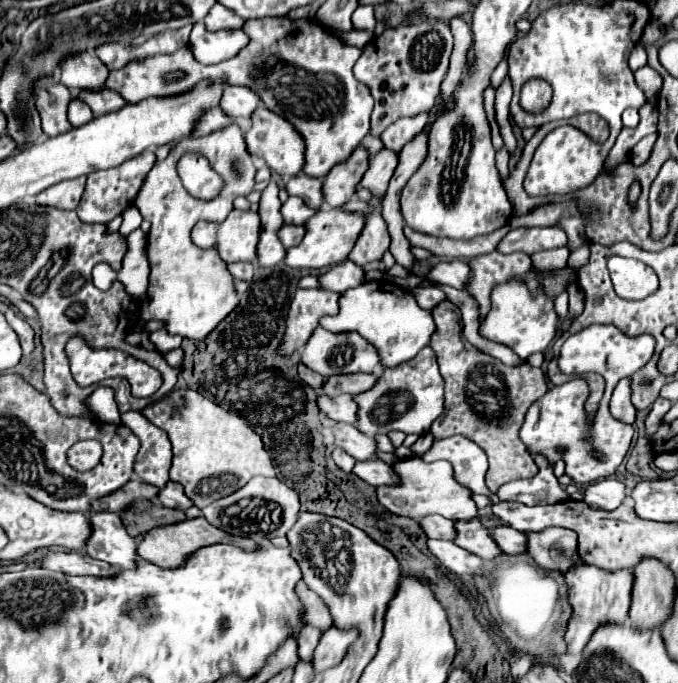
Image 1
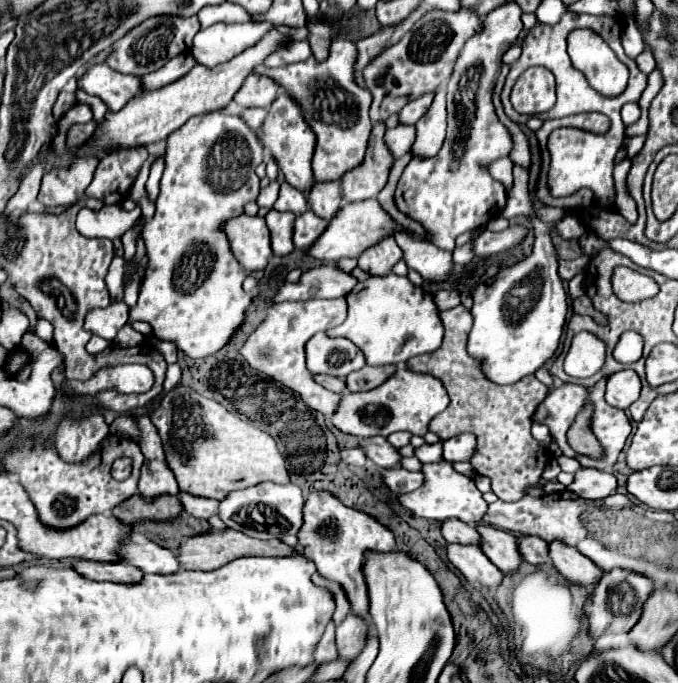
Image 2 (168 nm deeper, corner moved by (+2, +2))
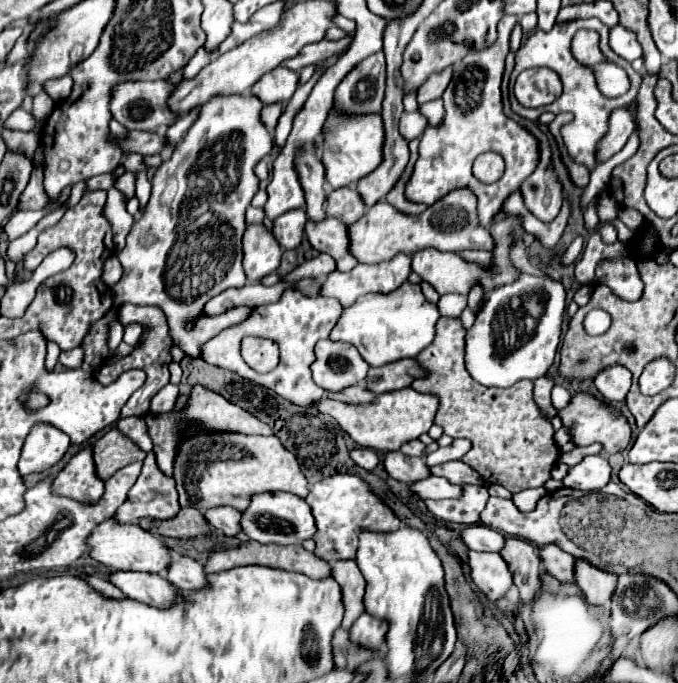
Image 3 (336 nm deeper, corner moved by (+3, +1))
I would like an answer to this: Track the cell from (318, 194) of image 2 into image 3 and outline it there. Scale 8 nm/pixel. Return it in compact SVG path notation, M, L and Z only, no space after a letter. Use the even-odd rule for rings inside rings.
M344 186L342 190L330 192L326 204L326 214L346 224L358 222L366 212L366 204L354 186Z

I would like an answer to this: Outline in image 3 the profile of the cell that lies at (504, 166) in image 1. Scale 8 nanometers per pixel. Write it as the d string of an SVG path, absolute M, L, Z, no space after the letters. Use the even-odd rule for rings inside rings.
M484 152L474 162L474 176L482 182L496 182L504 174L504 158L496 152Z

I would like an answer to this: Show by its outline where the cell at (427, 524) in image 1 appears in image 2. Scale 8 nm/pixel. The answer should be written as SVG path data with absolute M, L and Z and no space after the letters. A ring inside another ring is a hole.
M447 519L441 523L441 535L447 543L465 543L465 545L477 545L479 533L475 527L459 521L459 519Z

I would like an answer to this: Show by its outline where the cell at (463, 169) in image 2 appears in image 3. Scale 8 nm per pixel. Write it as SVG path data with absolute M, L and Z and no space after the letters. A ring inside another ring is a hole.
M506 16L498 24L498 42L486 50L468 54L454 66L454 76L446 88L444 120L436 128L426 128L420 138L420 158L414 166L414 174L406 184L406 196L412 202L434 204L436 198L446 196L454 188L468 186L478 196L478 216L484 228L488 228L494 216L502 210L506 198L520 190L520 184L536 170L540 160L540 146L532 132L518 122L504 116L500 82L504 74L504 60L510 52L510 32L518 18ZM482 152L498 152L508 158L508 168L500 182L484 184L472 174L472 162Z

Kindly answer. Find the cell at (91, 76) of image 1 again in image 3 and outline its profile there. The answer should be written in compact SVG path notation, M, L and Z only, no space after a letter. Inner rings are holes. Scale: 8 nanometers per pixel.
M168 80L122 82L122 86L114 88L114 98L110 102L112 116L128 130L156 130L160 126L172 126L178 120L178 114L174 114L174 110L170 110L168 106L168 98L172 90L174 90L174 84Z

